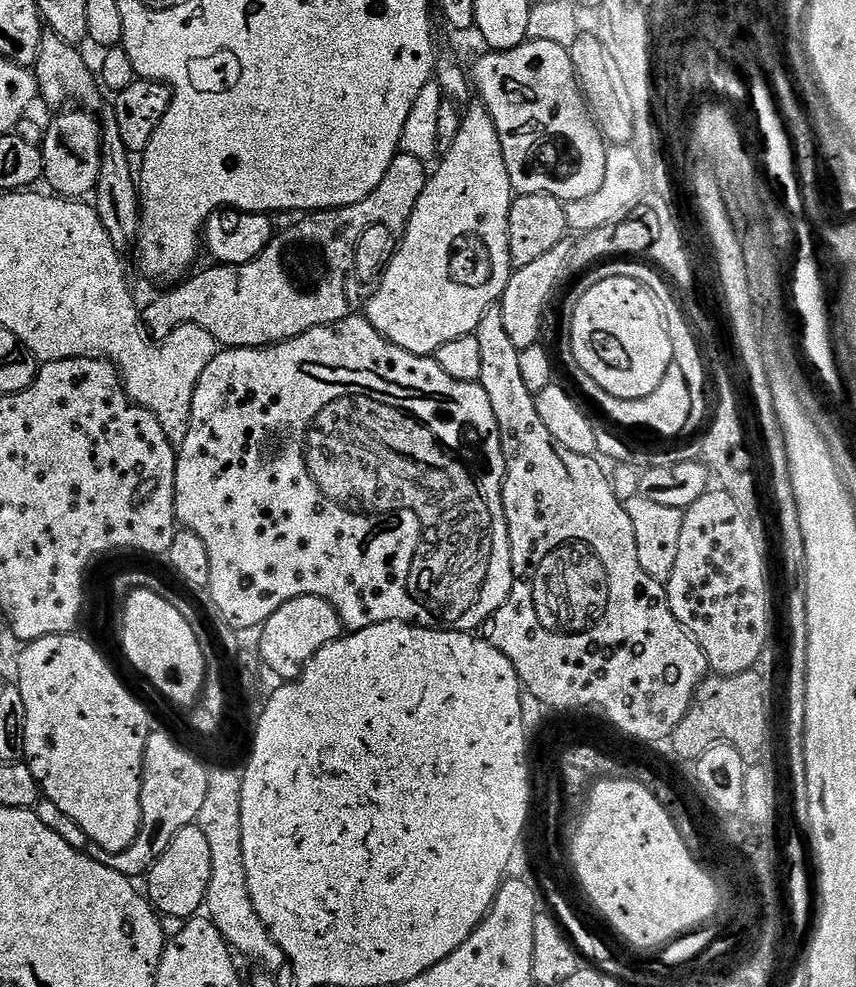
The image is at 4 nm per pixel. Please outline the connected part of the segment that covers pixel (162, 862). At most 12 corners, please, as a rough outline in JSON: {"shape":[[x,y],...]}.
{"shape":[[196,823],[178,830],[146,873],[161,917],[205,907],[210,846]]}

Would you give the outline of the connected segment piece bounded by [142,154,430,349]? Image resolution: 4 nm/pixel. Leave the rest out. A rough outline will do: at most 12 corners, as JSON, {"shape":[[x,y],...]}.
{"shape":[[398,154],[351,208],[277,231],[143,309],[225,349],[270,348],[359,313],[428,185]]}

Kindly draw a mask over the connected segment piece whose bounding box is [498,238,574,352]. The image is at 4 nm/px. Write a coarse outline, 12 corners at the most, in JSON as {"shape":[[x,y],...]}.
{"shape":[[565,238],[513,271],[498,307],[520,352],[541,343],[544,311],[573,247]]}

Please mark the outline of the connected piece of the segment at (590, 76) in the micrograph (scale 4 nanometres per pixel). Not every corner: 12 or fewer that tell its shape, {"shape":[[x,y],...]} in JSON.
{"shape":[[596,34],[570,51],[592,118],[609,145],[628,144],[638,112]]}

